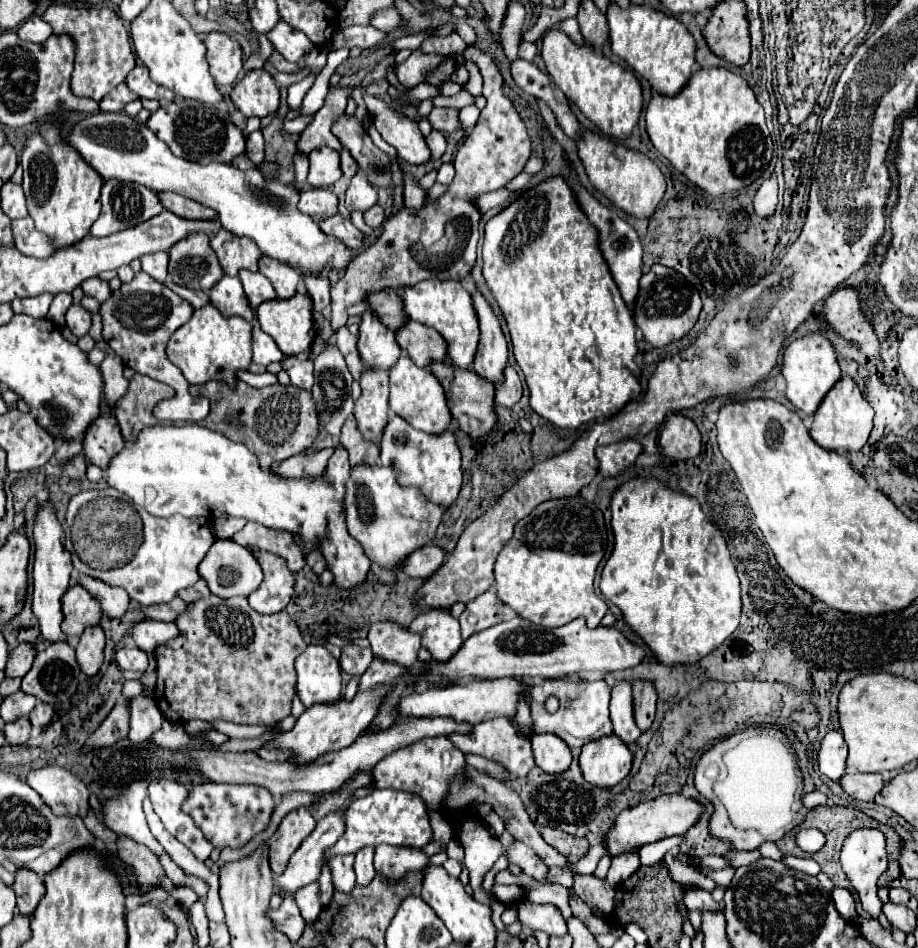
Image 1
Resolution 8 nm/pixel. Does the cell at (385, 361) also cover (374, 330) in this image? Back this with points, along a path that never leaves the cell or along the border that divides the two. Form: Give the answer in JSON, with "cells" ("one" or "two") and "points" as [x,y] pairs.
{"cells":"one","points":[[376,345]]}

